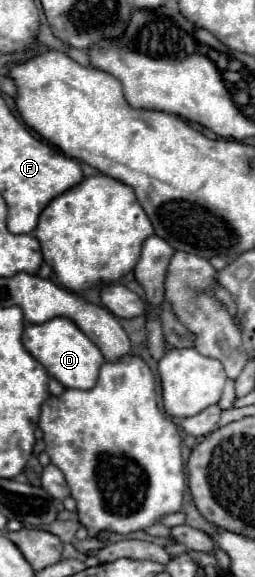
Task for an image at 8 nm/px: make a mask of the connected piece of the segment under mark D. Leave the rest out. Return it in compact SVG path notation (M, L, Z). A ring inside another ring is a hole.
M52 318L44 324L30 324L22 336L24 348L46 368L46 372L56 378L64 388L90 390L98 380L100 366L104 364L104 356L98 346L70 320L70 318Z

